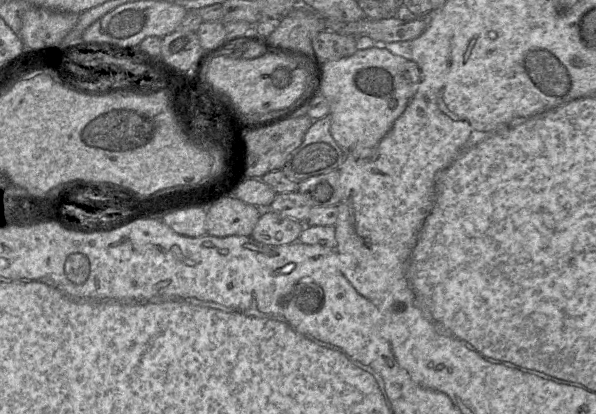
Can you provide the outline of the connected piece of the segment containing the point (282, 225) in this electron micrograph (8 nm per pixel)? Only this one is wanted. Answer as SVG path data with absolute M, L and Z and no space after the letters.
M262 209L251 237L265 245L285 245L298 241L304 223L278 214L270 209Z

